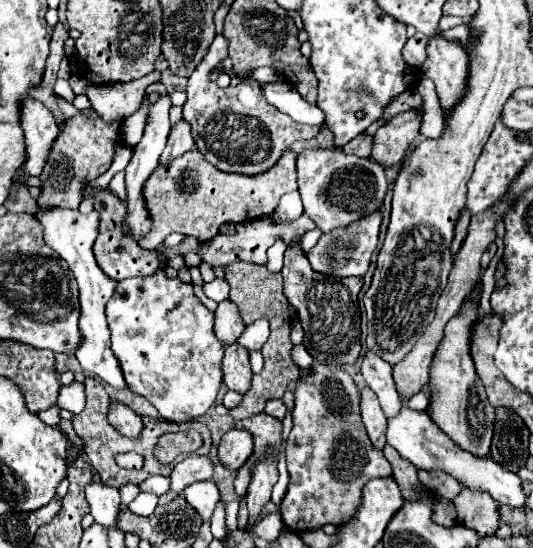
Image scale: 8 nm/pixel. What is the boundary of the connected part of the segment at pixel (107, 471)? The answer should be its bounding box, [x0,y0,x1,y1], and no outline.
[72,378,212,488]

